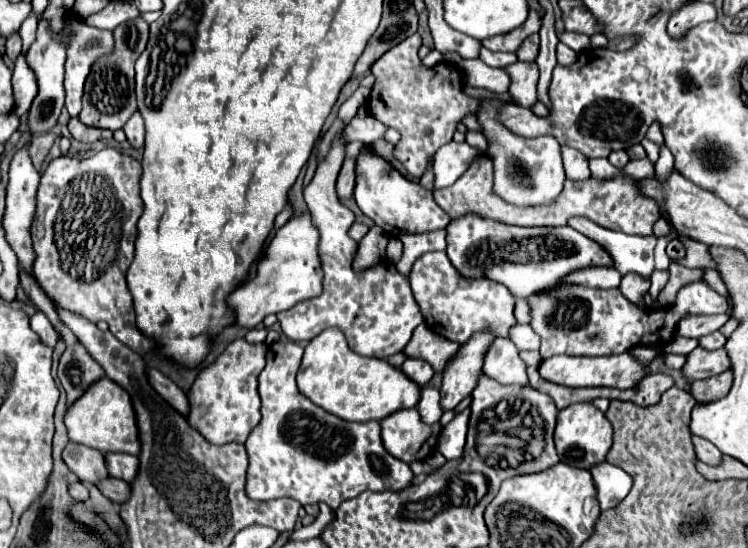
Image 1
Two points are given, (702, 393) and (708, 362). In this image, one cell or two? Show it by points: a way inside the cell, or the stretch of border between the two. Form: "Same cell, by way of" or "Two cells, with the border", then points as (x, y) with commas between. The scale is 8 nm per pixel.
Two cells, with the border (692, 382), (700, 379), (708, 379), (708, 377), (720, 375), (720, 373), (724, 373), (724, 371), (731, 370)

